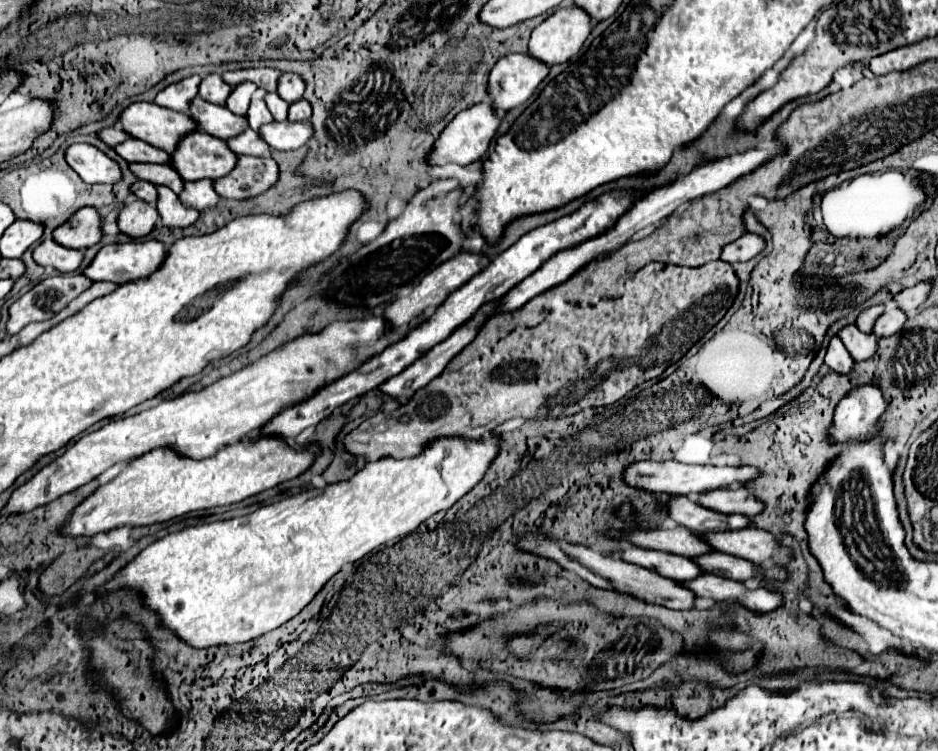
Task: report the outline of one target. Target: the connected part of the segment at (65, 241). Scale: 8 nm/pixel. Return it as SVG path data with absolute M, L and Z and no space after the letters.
M83 207L65 225L53 231L53 241L59 241L59 245L69 249L89 249L103 237L99 223L101 217L97 209Z

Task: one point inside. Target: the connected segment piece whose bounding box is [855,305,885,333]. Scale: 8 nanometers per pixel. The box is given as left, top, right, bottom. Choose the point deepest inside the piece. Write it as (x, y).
(866, 318)

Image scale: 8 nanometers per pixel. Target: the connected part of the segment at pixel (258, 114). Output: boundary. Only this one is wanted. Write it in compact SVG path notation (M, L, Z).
M253 99L251 101L251 107L249 107L249 113L247 113L247 119L249 119L249 125L253 131L257 131L261 125L273 121L267 105L261 101L261 99Z

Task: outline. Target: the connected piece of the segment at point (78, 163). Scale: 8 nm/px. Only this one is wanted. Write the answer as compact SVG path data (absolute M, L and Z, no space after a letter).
M75 143L65 149L65 161L85 183L115 183L121 179L119 165L93 145Z

